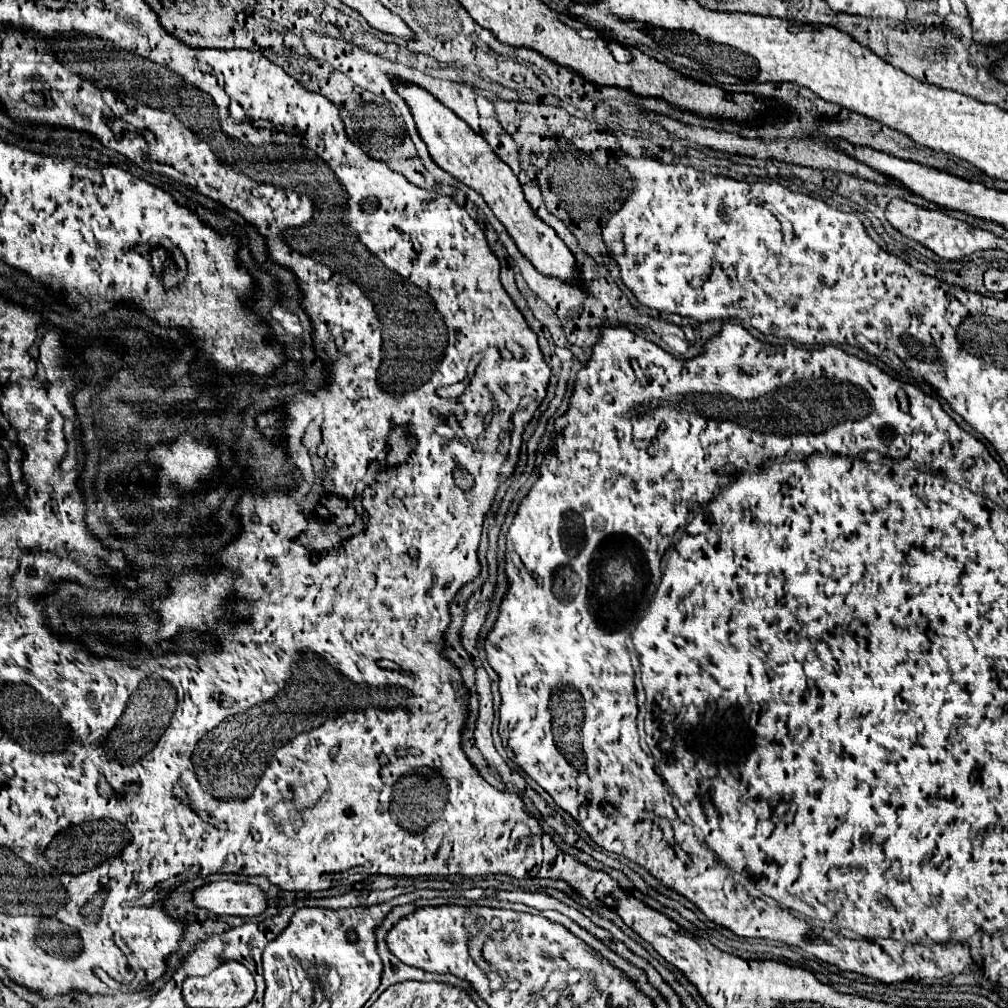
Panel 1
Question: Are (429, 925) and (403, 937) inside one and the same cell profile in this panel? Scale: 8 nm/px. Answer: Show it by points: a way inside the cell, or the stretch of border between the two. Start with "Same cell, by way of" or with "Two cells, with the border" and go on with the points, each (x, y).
Same cell, by way of (429, 937)

